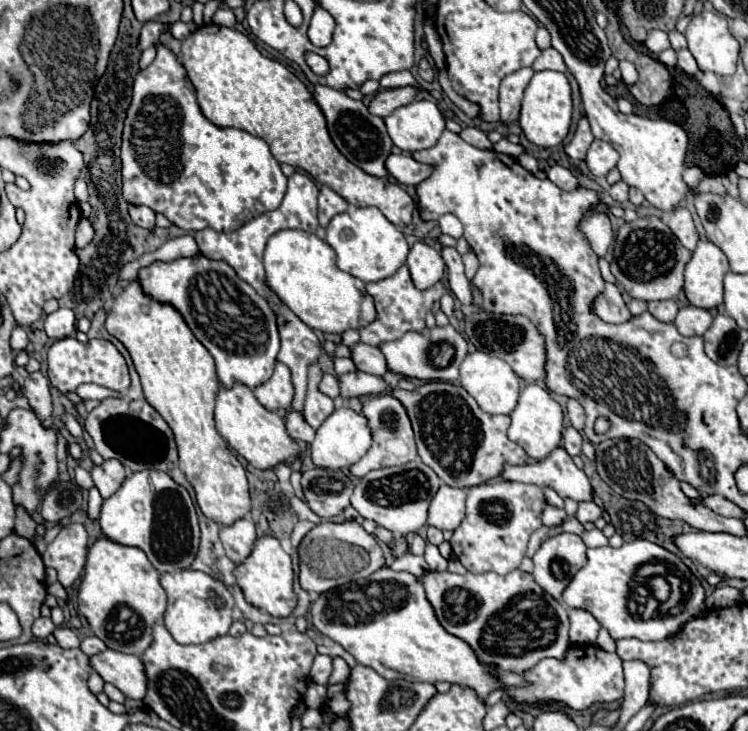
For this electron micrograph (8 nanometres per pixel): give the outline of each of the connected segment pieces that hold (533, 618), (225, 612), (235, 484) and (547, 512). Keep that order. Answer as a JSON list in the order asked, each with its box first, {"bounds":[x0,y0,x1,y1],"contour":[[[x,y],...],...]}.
[{"bounds":[421,569,569,673],"contour":[[[515,569],[507,575],[497,575],[497,573],[457,575],[443,571],[443,573],[427,573],[425,577],[421,577],[421,583],[425,585],[427,599],[431,601],[441,625],[451,635],[467,641],[483,663],[493,663],[499,667],[499,671],[523,673],[545,657],[555,657],[555,659],[565,657],[565,649],[569,647],[567,611],[559,601],[555,601],[535,583],[531,573],[525,573],[521,569]]]},{"bounds":[161,569,235,645],"contour":[[[183,569],[183,571],[161,575],[161,585],[169,597],[165,611],[165,627],[177,643],[181,645],[207,643],[215,637],[227,635],[233,621],[231,609],[235,601],[223,581],[217,581],[213,575],[203,571]]]},{"bounds":[105,279,251,525],"contour":[[[137,279],[115,297],[105,327],[129,351],[141,377],[145,399],[171,427],[179,449],[179,469],[195,489],[197,505],[203,515],[221,525],[233,525],[233,521],[247,517],[251,511],[251,497],[245,469],[237,457],[233,457],[233,451],[213,423],[215,397],[221,383],[209,351],[193,337],[179,311],[149,299],[141,291]]]},{"bounds":[543,505,565,527],"contour":[[[547,505],[545,509],[543,509],[543,525],[547,525],[547,527],[555,527],[555,525],[559,525],[563,519],[565,519],[565,511],[563,509],[555,509],[555,507],[551,507],[551,505]]]}]

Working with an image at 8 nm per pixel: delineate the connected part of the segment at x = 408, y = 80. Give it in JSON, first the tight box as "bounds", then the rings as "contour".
{"bounds":[379,71,421,91],"contour":[[[399,71],[399,73],[387,73],[381,77],[379,85],[383,89],[389,89],[389,87],[415,87],[421,91],[421,85],[415,81],[415,77],[409,73],[409,71]]]}

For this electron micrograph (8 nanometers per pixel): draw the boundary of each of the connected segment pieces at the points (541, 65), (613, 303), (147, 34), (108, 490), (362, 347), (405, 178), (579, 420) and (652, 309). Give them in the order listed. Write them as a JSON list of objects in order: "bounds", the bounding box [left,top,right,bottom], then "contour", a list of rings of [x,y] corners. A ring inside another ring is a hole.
[{"bounds":[533,47,567,73],"contour":[[[553,47],[545,49],[533,63],[533,69],[535,71],[543,71],[543,69],[553,69],[553,71],[561,71],[561,73],[567,73],[567,65],[563,61],[563,57],[559,55],[559,51],[555,51]]]},{"bounds":[595,283,633,323],"contour":[[[607,283],[605,291],[597,297],[595,313],[607,323],[625,323],[633,317],[629,313],[629,309],[627,309],[627,305],[621,297],[621,291],[617,289],[615,283]]]},{"bounds":[137,21,165,51],"contour":[[[155,21],[145,23],[145,25],[143,25],[143,29],[141,29],[141,33],[139,33],[137,49],[145,51],[147,47],[155,45],[155,43],[159,41],[159,35],[161,35],[161,31],[163,31],[163,29],[165,29],[165,25],[163,25],[163,23],[155,23]]]},{"bounds":[91,459,127,499],"contour":[[[107,459],[103,461],[101,467],[93,467],[91,475],[93,475],[93,483],[99,489],[101,497],[107,499],[121,487],[121,483],[127,477],[127,471],[117,459]]]},{"bounds":[353,343,389,375],"contour":[[[359,343],[359,345],[353,345],[353,361],[357,365],[359,371],[365,371],[365,373],[371,373],[371,375],[385,375],[389,371],[387,367],[387,361],[385,361],[385,355],[381,353],[379,347],[373,347],[373,345],[367,345],[367,343]]]},{"bounds":[385,155,433,185],"contour":[[[391,155],[387,161],[385,161],[385,167],[389,169],[391,177],[403,185],[419,185],[421,181],[425,181],[431,173],[433,173],[433,167],[431,165],[425,165],[425,163],[419,163],[415,161],[411,155]]]},{"bounds":[567,399,585,431],"contour":[[[569,399],[569,403],[567,403],[567,415],[569,415],[569,419],[571,419],[571,425],[573,425],[577,431],[583,431],[585,411],[583,411],[583,407],[581,407],[575,399]]]},{"bounds":[647,299,679,323],"contour":[[[667,299],[667,301],[649,301],[647,303],[647,309],[653,317],[657,317],[659,321],[665,321],[665,323],[671,323],[679,311],[677,303],[673,299]]]}]

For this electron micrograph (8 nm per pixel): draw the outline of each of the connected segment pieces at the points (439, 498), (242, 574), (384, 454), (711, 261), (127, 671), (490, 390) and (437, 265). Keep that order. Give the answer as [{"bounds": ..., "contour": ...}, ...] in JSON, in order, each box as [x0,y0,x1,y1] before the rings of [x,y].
[{"bounds":[427,485,465,531],"contour":[[[441,485],[437,495],[429,507],[427,525],[433,525],[441,531],[455,531],[459,523],[465,519],[465,489],[453,489],[449,485]]]},{"bounds":[235,537,297,617],"contour":[[[275,537],[257,539],[249,559],[235,569],[235,577],[251,605],[271,613],[273,617],[289,617],[293,613],[297,605],[297,593],[293,591],[293,565],[291,557],[283,551]]]},{"bounds":[351,393,417,477],"contour":[[[389,393],[375,395],[367,403],[363,403],[363,415],[369,419],[369,427],[371,427],[371,433],[373,433],[373,445],[367,451],[365,457],[361,457],[355,465],[351,465],[351,475],[363,477],[365,473],[369,473],[373,469],[383,469],[383,467],[393,467],[393,465],[405,465],[405,463],[417,459],[413,429],[411,429],[407,411],[401,405],[401,401],[397,401]]]},{"bounds":[685,241,729,309],"contour":[[[699,241],[685,267],[685,295],[691,305],[713,309],[723,303],[723,277],[729,271],[725,253],[711,241]]]},{"bounds":[91,649,147,699],"contour":[[[105,649],[103,653],[91,657],[91,665],[103,677],[103,681],[113,683],[129,699],[145,697],[147,677],[145,677],[143,661],[137,655]]]},{"bounds":[459,351,519,415],"contour":[[[475,351],[475,353],[469,353],[465,357],[459,371],[461,371],[461,377],[459,377],[461,385],[465,387],[465,391],[477,401],[477,405],[485,413],[509,415],[515,409],[517,399],[519,399],[519,377],[513,373],[513,369],[505,361],[491,357],[487,353]]]},{"bounds":[407,241,445,289],"contour":[[[417,241],[411,247],[407,255],[407,267],[411,271],[411,279],[417,289],[433,287],[437,281],[443,279],[445,273],[445,261],[441,253],[423,241]]]}]

